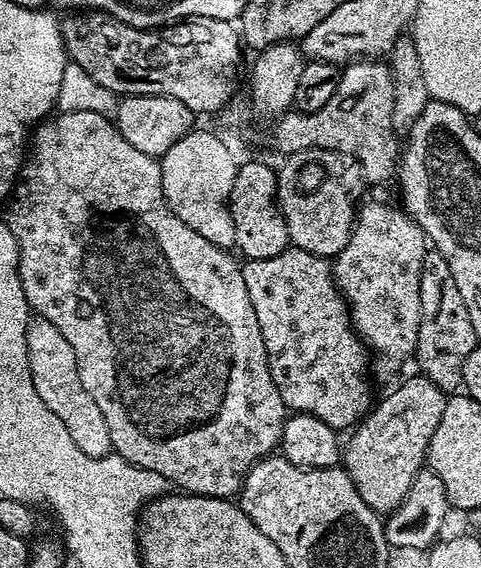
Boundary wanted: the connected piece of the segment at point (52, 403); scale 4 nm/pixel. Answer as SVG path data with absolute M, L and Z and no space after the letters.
M41 317L31 318L26 324L26 344L28 345L28 365L32 373L32 385L36 385L36 393L40 393L40 401L64 421L64 429L68 429L68 437L76 441L76 449L80 453L88 453L88 457L99 459L102 455L111 454L110 434L104 422L104 413L100 413L96 401L80 385L80 377L76 369L76 353L72 353L72 345L64 341L64 333L56 329L48 320Z

